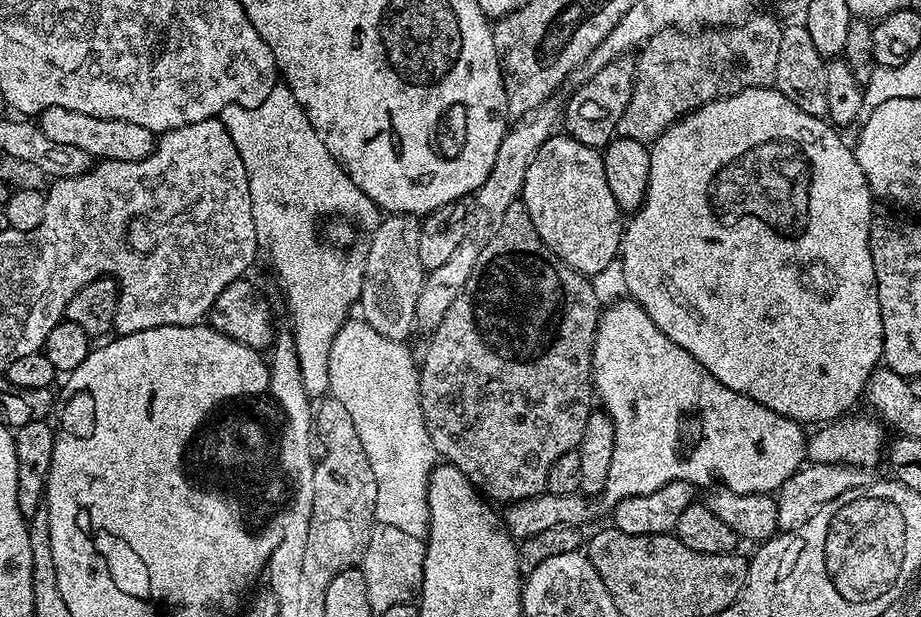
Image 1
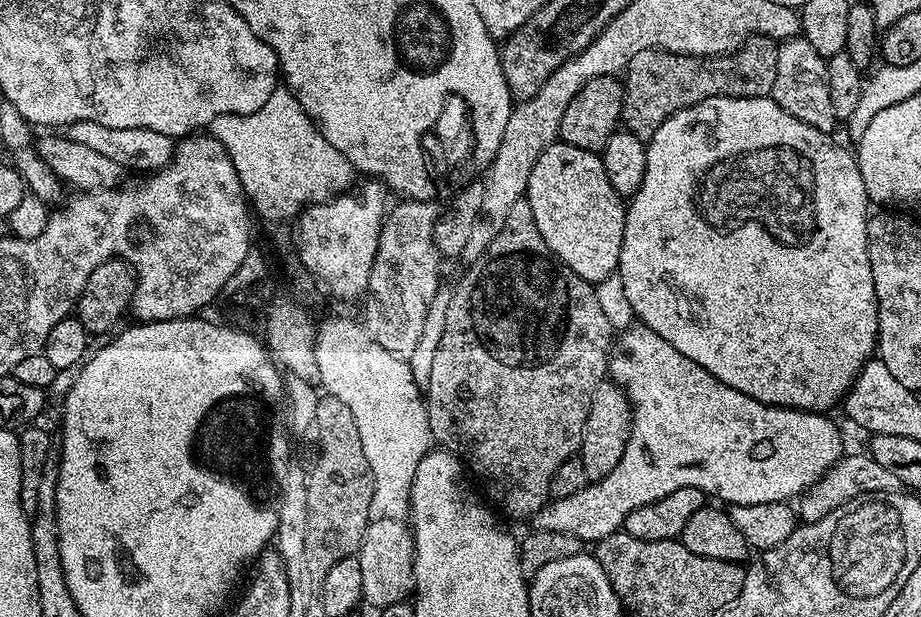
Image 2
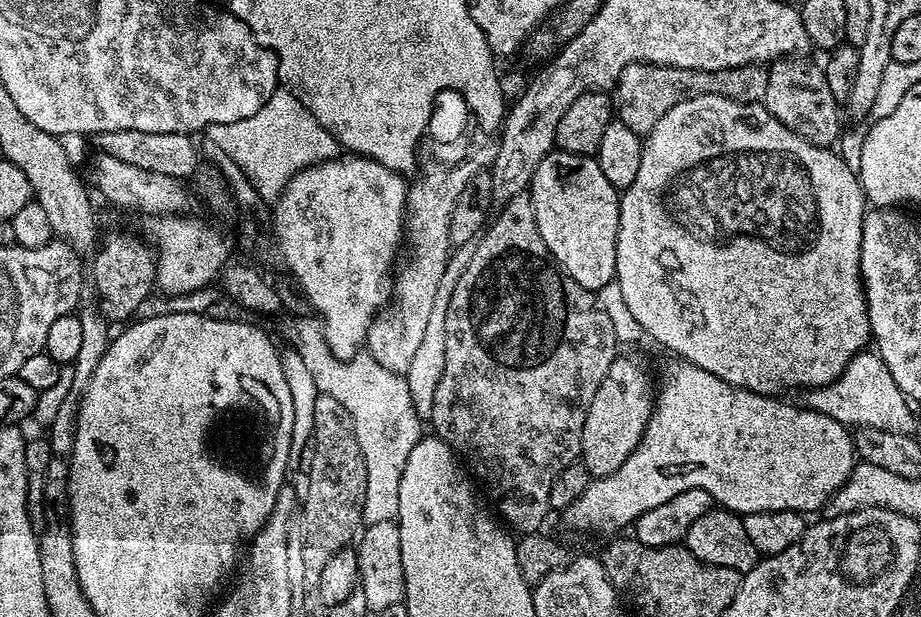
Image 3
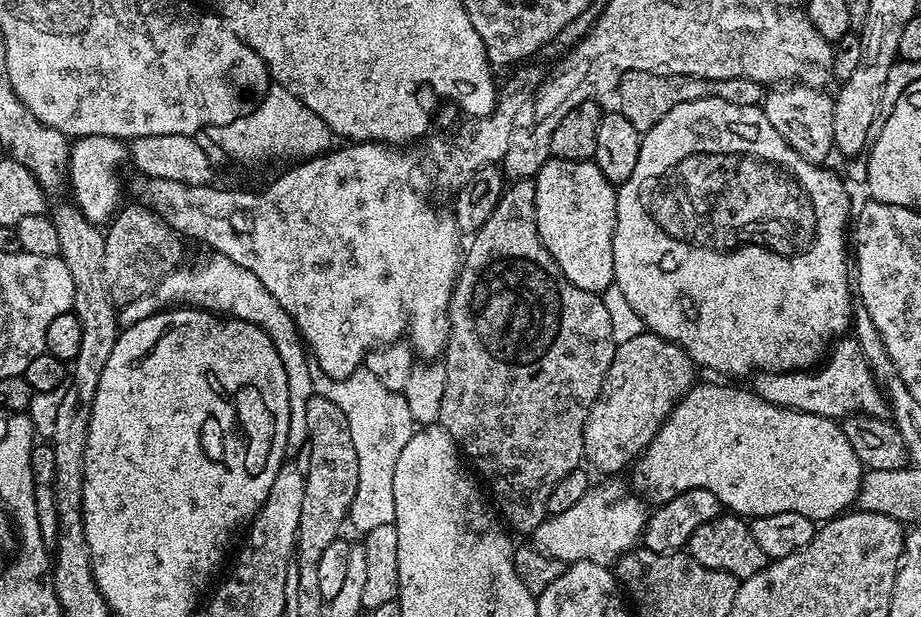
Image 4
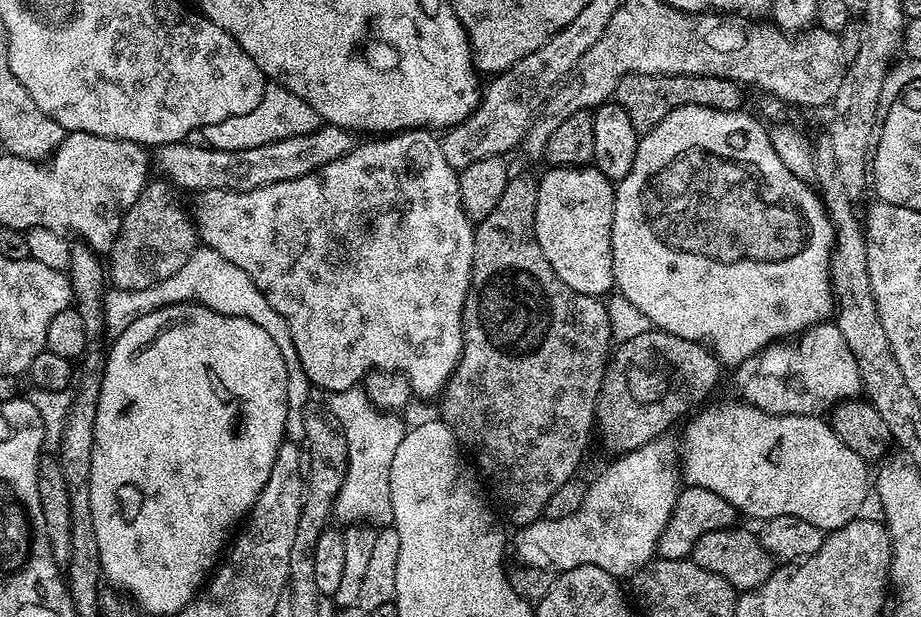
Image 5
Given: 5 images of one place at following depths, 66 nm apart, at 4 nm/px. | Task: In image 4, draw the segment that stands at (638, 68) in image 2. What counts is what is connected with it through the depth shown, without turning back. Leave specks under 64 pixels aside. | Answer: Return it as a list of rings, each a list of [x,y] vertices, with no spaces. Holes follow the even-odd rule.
[[[634,70],[622,74],[618,97],[618,110],[642,134],[649,132],[674,106],[682,106],[682,102],[694,102],[702,98],[722,98],[722,102],[734,102],[734,106],[757,106],[766,95],[765,89],[753,80],[703,80],[693,76],[663,76],[657,72]]]

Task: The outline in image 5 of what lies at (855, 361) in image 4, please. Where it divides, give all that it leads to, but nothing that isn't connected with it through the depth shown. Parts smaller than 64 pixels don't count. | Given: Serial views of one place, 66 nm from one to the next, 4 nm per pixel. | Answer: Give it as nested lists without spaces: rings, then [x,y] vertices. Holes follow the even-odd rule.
[[[834,322],[816,324],[813,328],[799,333],[787,342],[777,342],[763,348],[758,354],[746,358],[746,362],[735,365],[736,392],[745,404],[753,404],[758,410],[775,416],[815,416],[827,413],[843,400],[854,400],[861,395],[862,378],[842,330]]]

